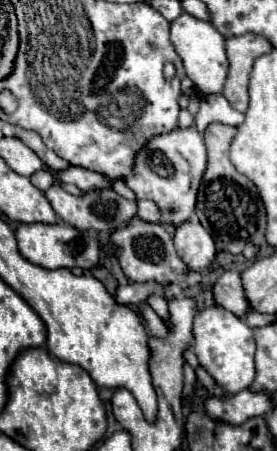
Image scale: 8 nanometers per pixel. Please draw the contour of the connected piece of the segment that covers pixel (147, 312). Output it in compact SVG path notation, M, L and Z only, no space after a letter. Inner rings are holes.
M143 304L141 312L143 312L143 318L145 318L145 324L147 324L149 334L153 334L155 338L167 338L167 336L169 336L169 332L167 332L163 320L161 320L147 304Z

